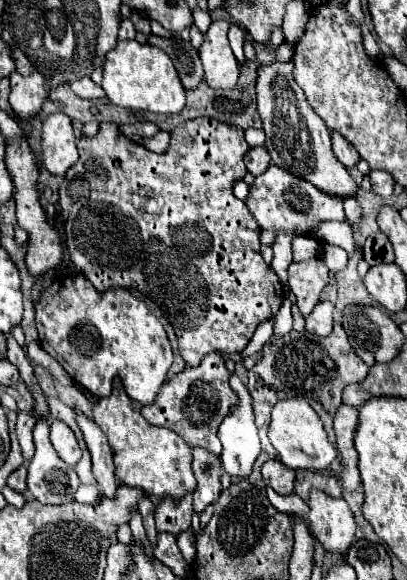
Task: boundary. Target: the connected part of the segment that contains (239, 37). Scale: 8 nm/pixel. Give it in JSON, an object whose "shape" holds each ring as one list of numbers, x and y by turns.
{"shape":[[231,24,229,28,229,44,231,44,231,50,239,62,239,66,243,66,247,62,245,54,243,54,243,44,245,44,245,32,241,28,237,28,237,24]]}

